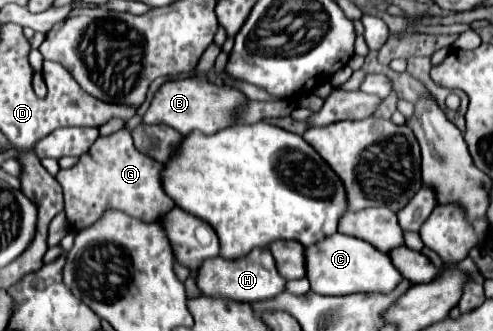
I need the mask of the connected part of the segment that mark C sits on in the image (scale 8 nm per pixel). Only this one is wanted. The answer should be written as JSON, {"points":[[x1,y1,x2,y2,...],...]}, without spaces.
{"points":[[331,234,319,240,315,246,305,248,305,276,311,284,311,290,325,296,345,296,355,292,387,292,393,290,403,276,391,264,389,256,375,250,375,246,359,240,349,238,347,234]]}

